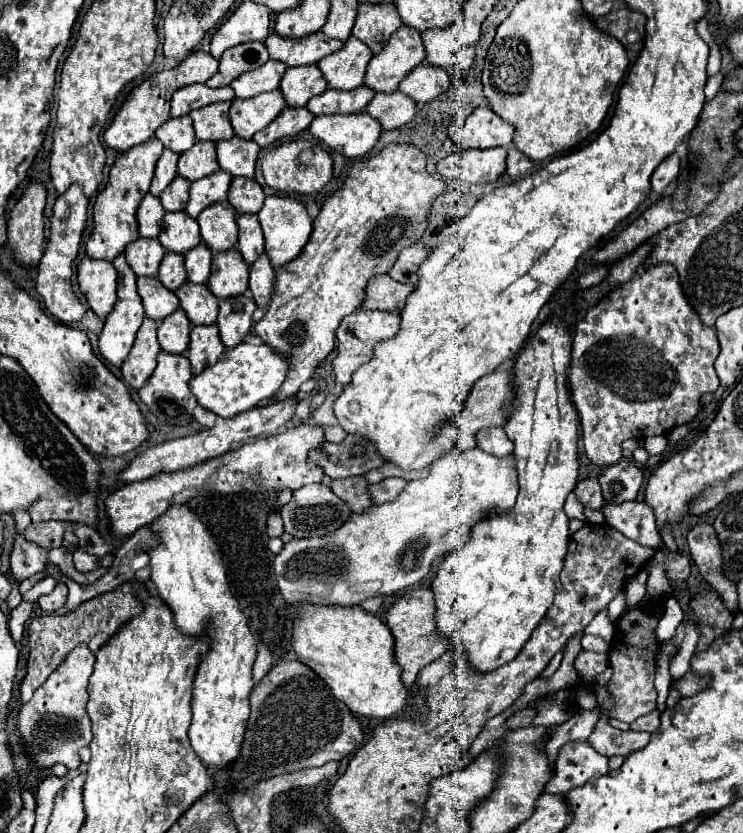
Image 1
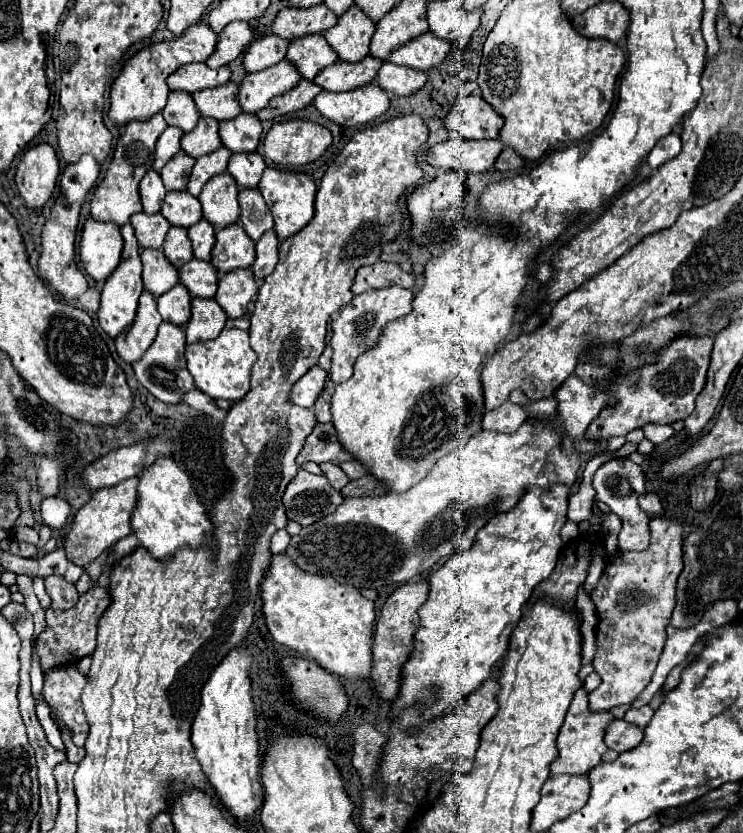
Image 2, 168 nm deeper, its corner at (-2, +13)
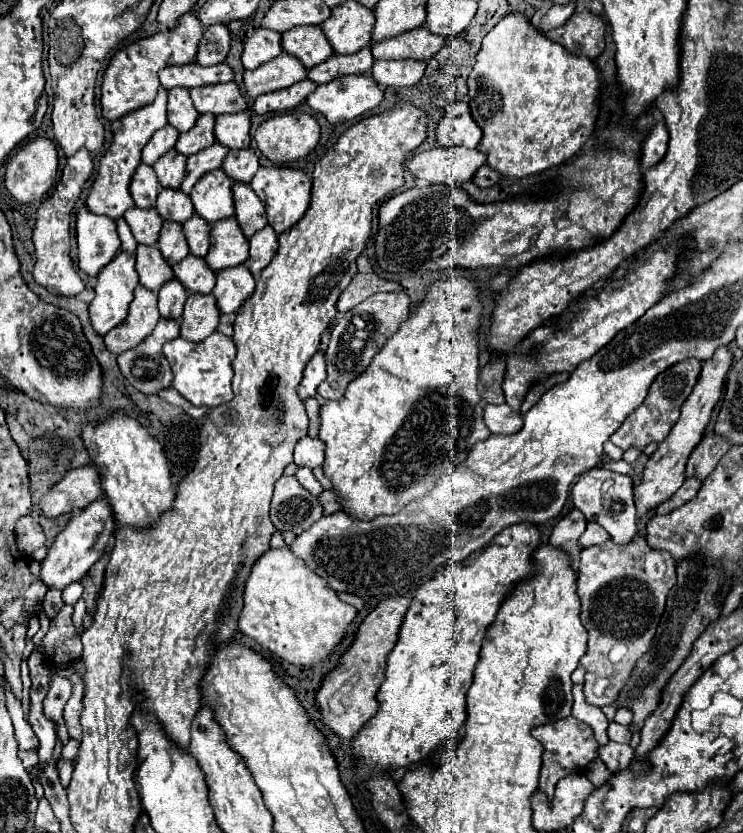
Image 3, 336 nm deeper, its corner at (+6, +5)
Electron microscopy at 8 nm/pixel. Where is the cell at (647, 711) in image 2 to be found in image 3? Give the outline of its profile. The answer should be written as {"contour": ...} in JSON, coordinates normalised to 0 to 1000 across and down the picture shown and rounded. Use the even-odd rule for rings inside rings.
{"contour":[[[828,867],[820,869],[817,884],[820,884],[820,888],[825,888],[825,891],[838,891],[838,893],[844,893],[844,891],[849,888],[847,872],[836,872],[836,869],[828,869]]]}

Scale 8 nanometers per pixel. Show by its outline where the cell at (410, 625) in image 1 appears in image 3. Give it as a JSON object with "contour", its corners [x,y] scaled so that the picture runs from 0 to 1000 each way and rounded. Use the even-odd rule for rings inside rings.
{"contour":[[[529,715],[513,720],[507,730],[497,739],[491,739],[491,744],[483,749],[478,768],[459,788],[454,802],[435,814],[432,826],[424,833],[424,840],[432,852],[432,867],[443,876],[448,876],[456,886],[472,888],[489,874],[489,869],[497,867],[499,860],[505,860],[507,855],[505,833],[515,819],[518,792],[534,771],[537,754],[548,730],[550,730],[550,718],[545,715]]]}

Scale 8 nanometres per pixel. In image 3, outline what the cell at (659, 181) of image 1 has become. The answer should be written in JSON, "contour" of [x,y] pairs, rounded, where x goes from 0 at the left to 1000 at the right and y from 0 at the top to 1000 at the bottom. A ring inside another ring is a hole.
{"contour":[[[887,146],[873,163],[865,170],[863,178],[863,199],[871,204],[876,199],[882,199],[898,182],[898,173],[900,173],[900,158],[895,154],[895,146]]]}

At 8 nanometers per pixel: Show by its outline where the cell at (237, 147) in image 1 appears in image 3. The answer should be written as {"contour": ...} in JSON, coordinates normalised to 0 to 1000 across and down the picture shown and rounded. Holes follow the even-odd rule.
{"contour":[[[335,132],[292,139],[289,163],[292,163],[292,170],[306,178],[332,178],[338,170]]]}

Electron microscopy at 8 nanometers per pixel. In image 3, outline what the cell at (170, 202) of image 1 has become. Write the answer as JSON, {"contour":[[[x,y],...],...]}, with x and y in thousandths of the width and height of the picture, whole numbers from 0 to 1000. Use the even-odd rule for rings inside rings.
{"contour":[[[230,178],[225,185],[219,185],[209,197],[206,204],[222,226],[241,226],[241,221],[249,214],[249,187],[241,185],[236,178]]]}

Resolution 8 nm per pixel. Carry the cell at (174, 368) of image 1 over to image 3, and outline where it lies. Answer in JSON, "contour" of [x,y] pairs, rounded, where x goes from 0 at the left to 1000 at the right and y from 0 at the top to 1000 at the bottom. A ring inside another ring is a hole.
{"contour":[[[217,382],[187,415],[157,427],[160,442],[176,463],[192,473],[211,473],[211,468],[227,466],[233,449],[217,418],[222,408],[233,408],[236,403],[241,403],[241,387]]]}

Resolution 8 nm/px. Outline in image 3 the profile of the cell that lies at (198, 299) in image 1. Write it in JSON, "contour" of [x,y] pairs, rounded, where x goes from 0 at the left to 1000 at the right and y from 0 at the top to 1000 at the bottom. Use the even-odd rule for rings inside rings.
{"contour":[[[254,305],[241,317],[233,319],[233,329],[254,351],[281,353],[289,343],[289,327],[279,319],[276,310]]]}

